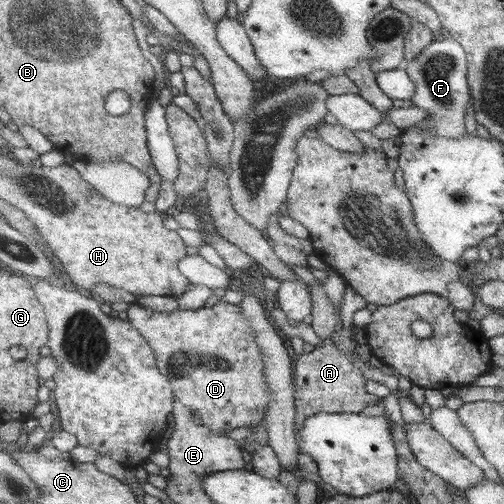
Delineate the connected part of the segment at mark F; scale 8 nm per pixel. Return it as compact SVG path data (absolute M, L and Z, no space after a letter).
M446 35L442 41L433 41L429 46L419 54L419 57L413 61L405 62L404 68L408 72L411 80L415 82L417 88L414 98L411 100L413 105L425 110L428 113L428 118L425 123L417 124L422 126L422 132L428 134L436 134L436 136L444 136L446 139L462 138L466 132L465 128L465 106L467 103L472 103L473 98L470 94L468 82L468 58L467 52L460 42L455 38Z

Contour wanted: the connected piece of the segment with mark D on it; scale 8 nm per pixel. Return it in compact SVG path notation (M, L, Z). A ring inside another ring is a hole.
M219 300L212 307L199 310L177 308L171 312L157 312L142 305L131 304L127 309L129 320L145 337L154 350L158 368L170 378L176 400L189 406L202 426L222 435L227 430L259 424L266 418L269 403L273 399L265 371L265 356L257 342L257 334L251 328L251 320L245 316L241 305Z

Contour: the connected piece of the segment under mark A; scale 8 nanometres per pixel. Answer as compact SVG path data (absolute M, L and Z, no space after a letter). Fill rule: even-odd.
M331 338L304 358L296 360L295 383L295 407L297 407L296 424L299 430L303 428L305 420L319 412L329 413L359 413L367 406L377 404L381 398L367 391L367 378L361 368L349 361L336 348Z

